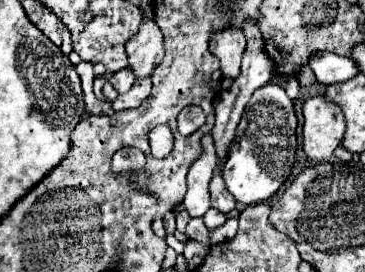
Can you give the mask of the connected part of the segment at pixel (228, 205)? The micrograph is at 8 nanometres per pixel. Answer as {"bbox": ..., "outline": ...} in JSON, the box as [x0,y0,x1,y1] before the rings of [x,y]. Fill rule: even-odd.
{"bbox":[210,171,236,214],"outline":[[[216,171],[216,173],[212,175],[210,193],[212,193],[212,207],[214,207],[214,209],[218,209],[218,211],[227,214],[228,211],[232,211],[232,209],[236,207],[236,199],[228,193],[220,171]]]}

